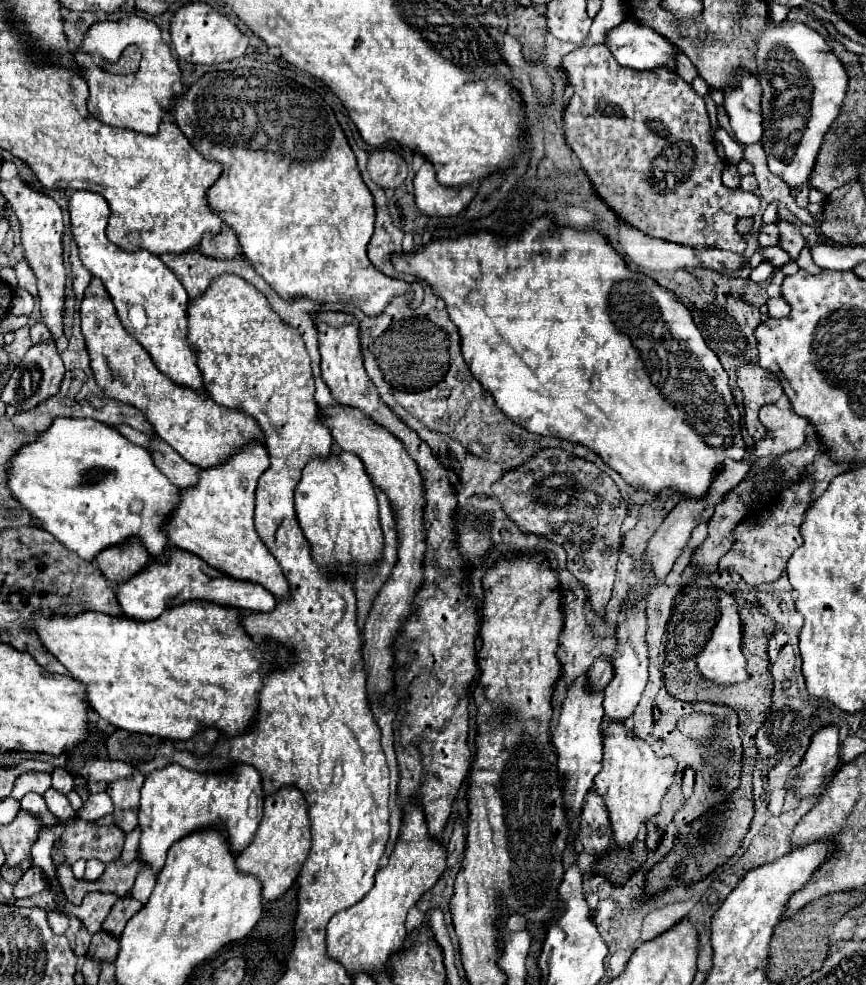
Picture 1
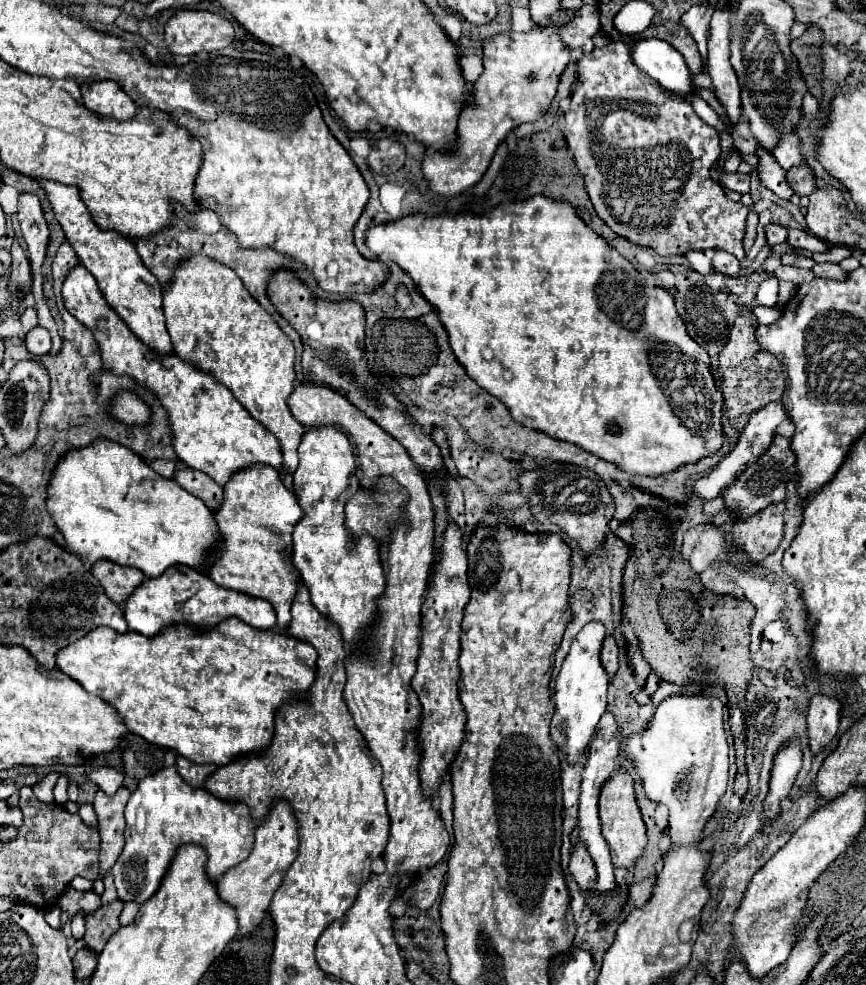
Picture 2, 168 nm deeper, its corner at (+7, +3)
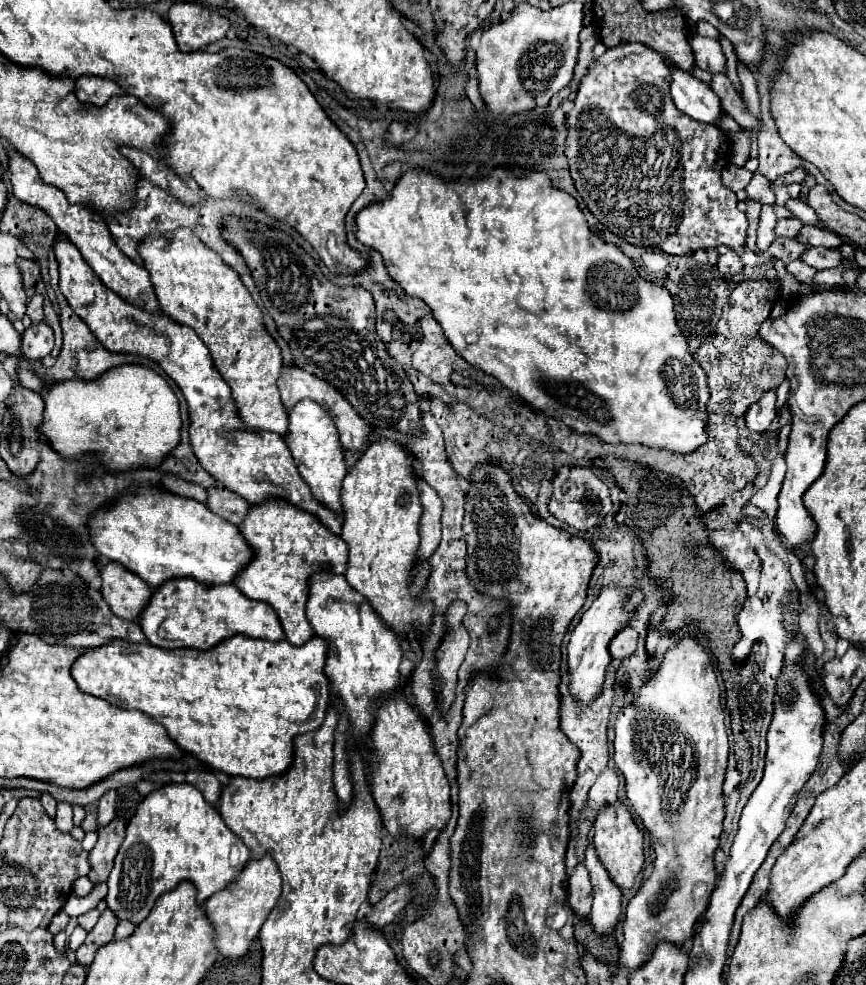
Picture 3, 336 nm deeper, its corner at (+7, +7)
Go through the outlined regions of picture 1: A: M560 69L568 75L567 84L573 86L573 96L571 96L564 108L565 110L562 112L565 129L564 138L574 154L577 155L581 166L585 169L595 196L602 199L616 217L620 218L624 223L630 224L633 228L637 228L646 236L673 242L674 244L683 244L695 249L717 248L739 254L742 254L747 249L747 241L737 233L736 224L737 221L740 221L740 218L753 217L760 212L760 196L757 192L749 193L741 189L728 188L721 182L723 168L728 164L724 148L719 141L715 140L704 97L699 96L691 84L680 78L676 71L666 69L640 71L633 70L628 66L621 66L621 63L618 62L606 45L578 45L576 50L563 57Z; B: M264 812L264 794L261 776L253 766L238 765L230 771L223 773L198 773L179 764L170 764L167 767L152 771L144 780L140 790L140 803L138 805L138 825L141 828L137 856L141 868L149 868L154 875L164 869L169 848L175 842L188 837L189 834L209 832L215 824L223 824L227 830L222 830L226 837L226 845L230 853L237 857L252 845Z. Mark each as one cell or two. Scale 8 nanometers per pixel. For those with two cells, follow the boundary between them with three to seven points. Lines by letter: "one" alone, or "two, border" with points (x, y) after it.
A: one
B: one

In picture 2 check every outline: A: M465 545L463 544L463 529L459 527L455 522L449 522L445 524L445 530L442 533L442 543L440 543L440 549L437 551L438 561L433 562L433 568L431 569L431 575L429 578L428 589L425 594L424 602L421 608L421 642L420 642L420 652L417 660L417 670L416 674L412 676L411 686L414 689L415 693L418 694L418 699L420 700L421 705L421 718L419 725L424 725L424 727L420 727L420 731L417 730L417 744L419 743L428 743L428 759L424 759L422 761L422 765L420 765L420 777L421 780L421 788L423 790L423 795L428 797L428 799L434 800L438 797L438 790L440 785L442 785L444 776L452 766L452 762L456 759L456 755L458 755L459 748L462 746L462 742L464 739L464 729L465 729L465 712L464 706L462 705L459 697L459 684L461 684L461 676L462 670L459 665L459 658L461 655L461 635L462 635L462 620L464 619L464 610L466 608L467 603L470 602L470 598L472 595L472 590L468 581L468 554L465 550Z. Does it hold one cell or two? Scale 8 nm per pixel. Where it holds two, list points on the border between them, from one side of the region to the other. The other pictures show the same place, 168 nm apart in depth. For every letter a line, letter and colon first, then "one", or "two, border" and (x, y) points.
A: one

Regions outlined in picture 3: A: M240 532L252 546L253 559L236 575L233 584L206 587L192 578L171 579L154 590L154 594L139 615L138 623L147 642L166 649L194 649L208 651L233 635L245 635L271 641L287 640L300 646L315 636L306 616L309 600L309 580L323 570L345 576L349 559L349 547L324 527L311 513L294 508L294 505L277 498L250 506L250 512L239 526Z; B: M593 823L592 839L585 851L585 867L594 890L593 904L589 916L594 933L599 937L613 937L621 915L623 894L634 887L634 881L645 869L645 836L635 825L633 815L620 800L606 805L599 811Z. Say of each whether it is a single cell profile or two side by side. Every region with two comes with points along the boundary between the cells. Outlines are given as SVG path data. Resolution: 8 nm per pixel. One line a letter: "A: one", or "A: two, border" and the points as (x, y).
A: two, border (233, 583), (250, 599), (263, 600), (273, 609), (279, 619), (285, 639)
B: two, border (591, 840), (597, 860), (609, 878), (623, 893)

